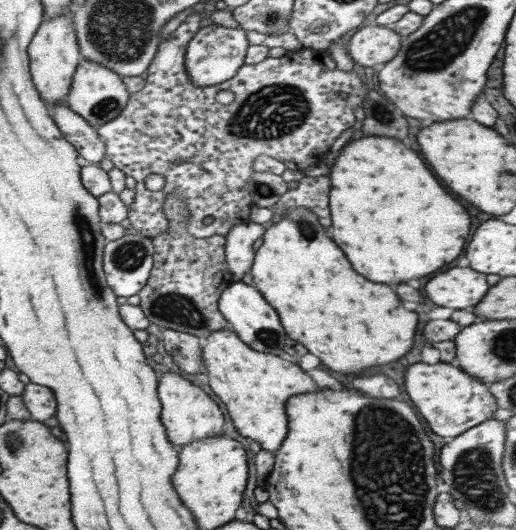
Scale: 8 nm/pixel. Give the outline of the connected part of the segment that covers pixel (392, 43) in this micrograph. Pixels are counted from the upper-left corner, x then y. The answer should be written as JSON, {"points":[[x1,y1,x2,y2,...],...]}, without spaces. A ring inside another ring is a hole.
{"points":[[366,25,353,31,347,42,347,53,354,64,362,67,384,64,401,49,401,39,387,25]]}

